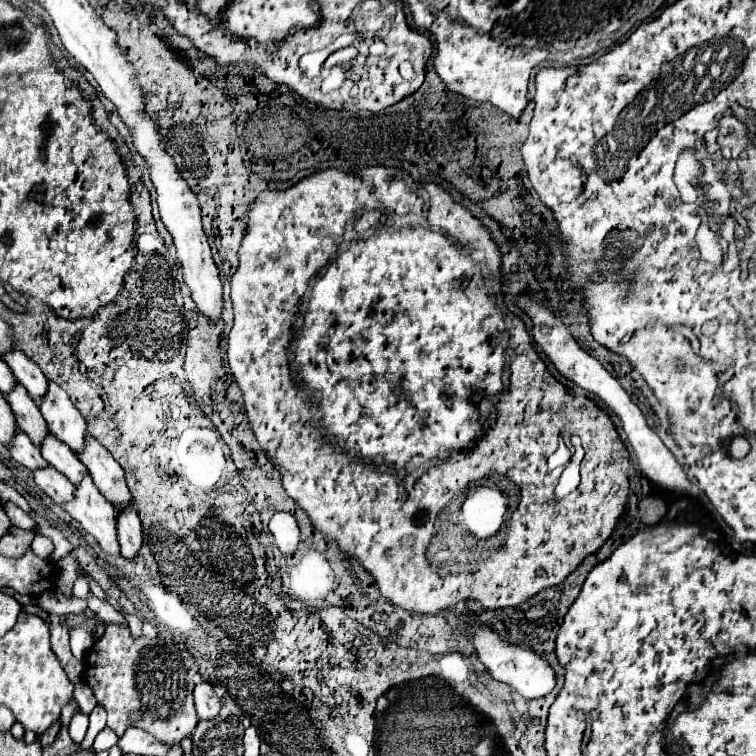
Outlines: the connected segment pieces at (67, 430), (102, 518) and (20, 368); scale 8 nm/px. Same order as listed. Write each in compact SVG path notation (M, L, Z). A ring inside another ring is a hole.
M49 381L47 393L39 399L39 411L43 419L47 421L49 431L67 443L73 451L83 449L83 437L85 437L85 421L81 413L71 403L69 395L53 381Z
M91 475L83 477L83 481L75 487L73 499L65 501L61 507L97 539L103 551L111 555L119 553L119 541L115 535L115 507L99 493L91 481Z
M21 349L7 351L1 355L1 359L9 365L17 383L21 383L29 391L29 395L37 401L43 395L43 389L47 389L47 379L39 369L39 365L31 361Z

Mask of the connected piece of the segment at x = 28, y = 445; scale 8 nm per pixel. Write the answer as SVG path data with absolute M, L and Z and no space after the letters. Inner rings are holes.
M17 431L11 439L11 445L9 445L9 451L11 451L11 457L25 465L27 469L39 469L39 467L47 467L47 461L41 459L41 453L39 453L39 447L23 433L23 431Z

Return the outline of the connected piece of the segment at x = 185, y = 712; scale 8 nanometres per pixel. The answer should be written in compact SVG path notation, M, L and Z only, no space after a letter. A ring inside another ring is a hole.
M107 625L103 637L99 637L89 657L83 663L83 681L93 689L97 705L107 711L107 727L111 727L119 737L125 733L127 727L139 727L159 741L165 743L179 743L183 737L189 737L197 725L197 713L193 707L193 675L197 673L197 663L193 655L183 649L181 645L167 641L167 639L151 639L151 637L131 637L127 627Z

